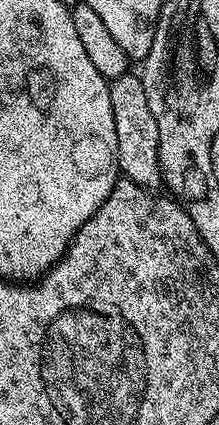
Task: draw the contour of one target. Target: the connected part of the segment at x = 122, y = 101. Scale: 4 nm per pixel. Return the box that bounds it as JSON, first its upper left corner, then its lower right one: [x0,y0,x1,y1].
[109,75,163,190]

